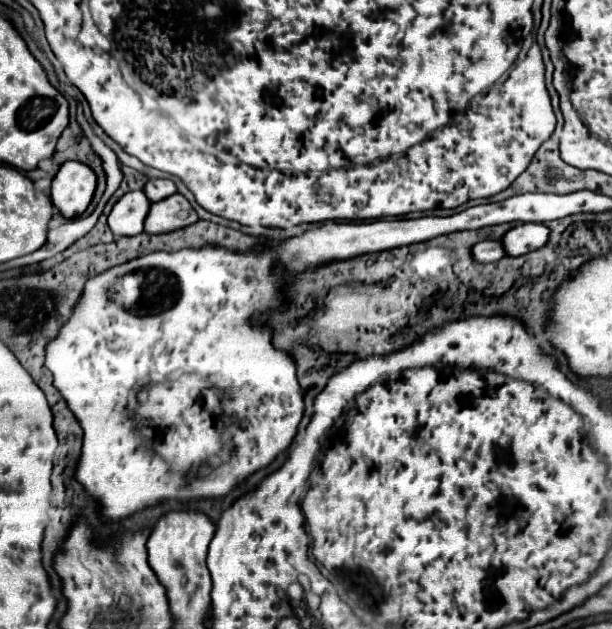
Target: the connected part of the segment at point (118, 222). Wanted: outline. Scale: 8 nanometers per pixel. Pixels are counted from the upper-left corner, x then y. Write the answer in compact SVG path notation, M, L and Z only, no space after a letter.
M142 190L124 194L108 216L108 226L116 238L136 236L144 232L144 218L150 212L150 200Z

